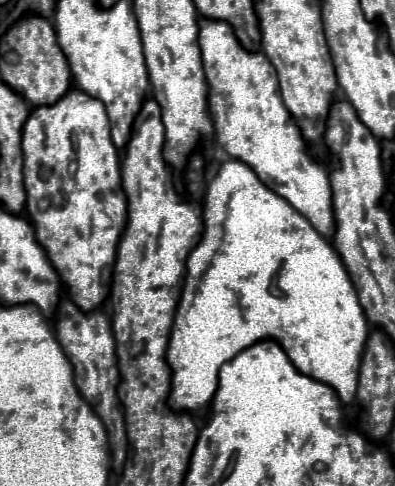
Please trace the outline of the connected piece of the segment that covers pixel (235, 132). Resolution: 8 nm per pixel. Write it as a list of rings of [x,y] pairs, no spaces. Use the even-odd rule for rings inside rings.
[[[201,19],[199,45],[209,83],[209,111],[215,123],[217,145],[231,157],[247,161],[273,193],[289,201],[323,237],[331,239],[335,235],[335,217],[327,165],[305,151],[301,131],[283,105],[275,67],[263,53],[245,51],[225,21]]]

